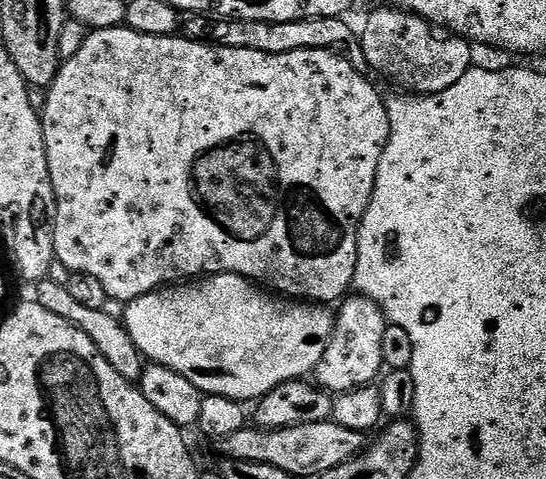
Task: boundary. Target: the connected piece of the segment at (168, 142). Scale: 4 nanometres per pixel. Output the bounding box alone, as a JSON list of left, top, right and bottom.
[40,27,390,303]

